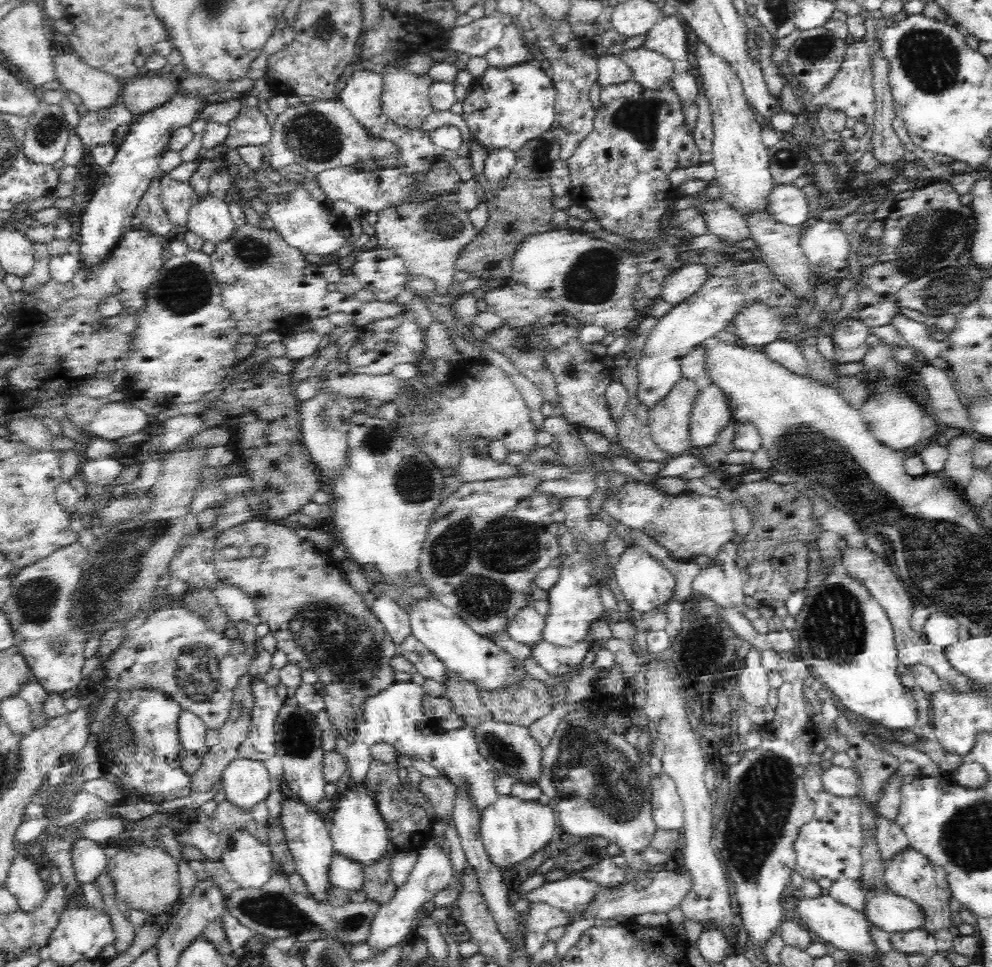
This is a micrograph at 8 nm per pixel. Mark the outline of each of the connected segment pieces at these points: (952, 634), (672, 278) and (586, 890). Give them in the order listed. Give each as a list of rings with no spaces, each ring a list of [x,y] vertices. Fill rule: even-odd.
[[[933,610],[924,624],[923,637],[932,646],[944,650],[958,642],[959,625],[959,621],[953,616]]]
[[[688,263],[676,269],[664,280],[660,297],[671,306],[677,306],[698,292],[708,276],[709,272],[704,266]]]
[[[580,876],[544,882],[540,888],[524,894],[530,904],[548,904],[566,912],[582,911],[601,890],[601,886]]]

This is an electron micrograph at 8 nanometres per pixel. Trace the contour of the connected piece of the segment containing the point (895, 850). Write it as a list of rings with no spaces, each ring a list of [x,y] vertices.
[[[878,817],[875,835],[884,864],[894,861],[909,846],[906,834],[896,822]]]

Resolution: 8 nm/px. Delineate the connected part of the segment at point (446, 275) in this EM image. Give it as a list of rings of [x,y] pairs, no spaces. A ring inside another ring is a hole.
[[[450,197],[443,200],[424,201],[422,205],[400,205],[399,209],[384,209],[375,222],[376,247],[390,248],[403,261],[408,275],[430,278],[435,282],[435,293],[448,293],[455,270],[454,260],[470,244],[479,231],[468,218],[468,212],[459,208]]]

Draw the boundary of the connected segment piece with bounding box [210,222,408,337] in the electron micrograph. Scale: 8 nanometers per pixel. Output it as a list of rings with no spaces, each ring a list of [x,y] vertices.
[[[245,222],[241,226],[236,226],[235,233],[227,241],[218,243],[210,255],[211,268],[221,289],[222,306],[232,312],[232,319],[236,320],[236,328],[242,335],[250,334],[257,337],[265,332],[274,331],[287,336],[292,327],[315,318],[328,317],[335,312],[344,312],[354,317],[355,328],[359,329],[372,322],[408,312],[405,305],[379,301],[361,302],[355,296],[347,297],[337,291],[328,291],[327,283],[319,274],[319,266],[310,263],[302,251],[290,246],[274,228],[259,228]]]

